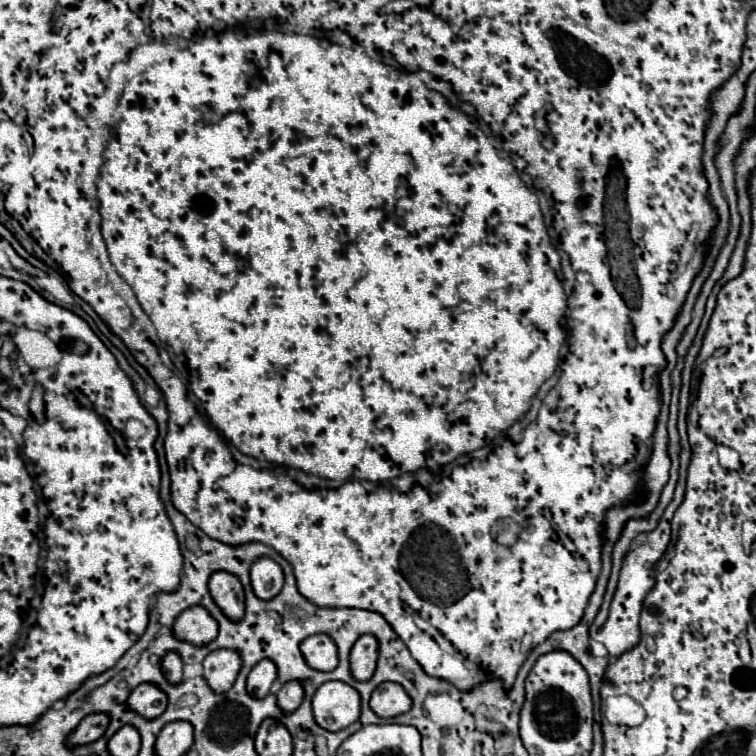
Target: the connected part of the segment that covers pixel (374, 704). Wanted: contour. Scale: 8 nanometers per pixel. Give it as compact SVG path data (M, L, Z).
M383 682L379 688L375 688L371 696L371 708L377 716L393 718L397 714L403 714L411 708L413 700L407 696L405 688L397 682Z

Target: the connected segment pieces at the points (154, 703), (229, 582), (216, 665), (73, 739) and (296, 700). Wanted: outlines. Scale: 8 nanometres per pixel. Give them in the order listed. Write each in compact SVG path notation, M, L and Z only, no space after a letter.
M147 682L133 688L127 704L131 704L131 708L135 708L135 712L139 712L143 718L155 718L167 708L167 694L159 686Z
M225 570L215 572L209 578L209 594L219 604L219 608L229 616L231 620L241 620L245 610L245 592L241 586L241 580Z
M229 648L215 650L203 660L203 668L205 668L203 676L211 690L219 694L227 692L241 670L241 654Z
M95 712L89 714L81 720L79 728L75 728L75 732L67 738L67 744L89 744L91 740L97 740L99 736L105 734L109 726L109 716L105 712Z
M289 680L277 692L277 704L283 708L283 712L293 712L303 702L303 696L305 696L303 682L301 680Z

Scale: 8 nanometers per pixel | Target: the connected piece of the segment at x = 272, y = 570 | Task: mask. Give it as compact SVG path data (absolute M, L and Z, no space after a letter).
M267 556L255 560L255 564L251 566L251 586L253 586L255 594L263 600L277 596L283 586L281 566Z

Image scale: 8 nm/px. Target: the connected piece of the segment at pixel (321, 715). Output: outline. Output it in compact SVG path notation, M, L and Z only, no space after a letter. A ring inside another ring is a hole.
M325 682L313 696L313 714L321 728L337 732L359 718L361 696L347 682Z

